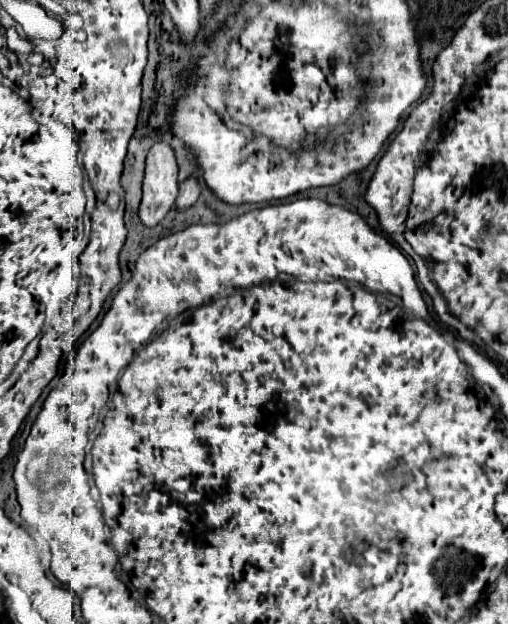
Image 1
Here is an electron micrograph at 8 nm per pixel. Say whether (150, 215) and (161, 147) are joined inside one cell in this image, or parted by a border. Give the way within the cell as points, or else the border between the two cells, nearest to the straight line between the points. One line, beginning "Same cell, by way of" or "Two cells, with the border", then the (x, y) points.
Same cell, by way of (155, 203)

